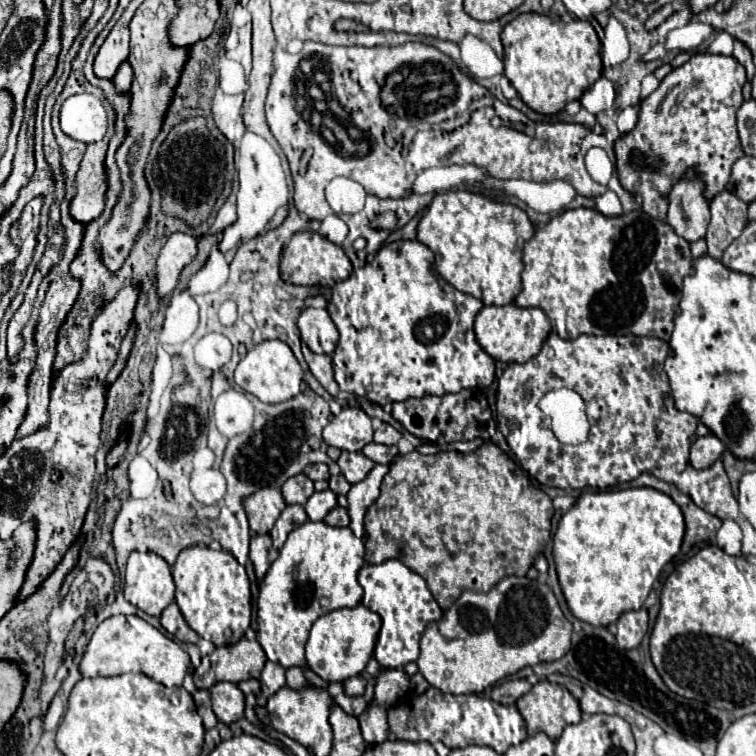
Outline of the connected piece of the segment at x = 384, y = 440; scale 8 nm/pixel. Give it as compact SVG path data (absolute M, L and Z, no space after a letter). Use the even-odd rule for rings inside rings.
M386 422L374 432L374 442L384 444L384 446L394 446L394 444L398 444L400 438L402 438L402 434L396 428L392 428L390 424L386 424Z

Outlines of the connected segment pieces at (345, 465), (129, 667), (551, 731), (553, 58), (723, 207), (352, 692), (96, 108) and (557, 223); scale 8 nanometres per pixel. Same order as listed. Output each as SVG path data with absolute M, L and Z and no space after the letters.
M342 452L338 458L338 466L344 478L350 484L356 484L356 482L362 482L370 474L370 470L374 468L374 462L366 458L362 452Z
M122 614L106 618L96 628L80 662L80 674L84 678L116 676L122 672L142 672L154 682L160 682L168 688L182 686L188 668L190 668L190 656L182 650L180 644L170 640L166 634L162 634L142 618L122 616Z
M540 680L528 694L524 694L516 706L526 720L528 736L536 732L544 732L548 738L560 738L566 722L562 718L562 688L558 684L550 684L548 680Z
M528 12L516 16L502 32L504 74L520 98L540 114L556 114L566 102L578 100L602 74L600 40L584 20L562 22L544 14Z
M724 190L710 204L712 220L708 226L708 254L714 260L722 260L722 252L732 240L742 234L742 228L748 224L748 204L736 198L732 192Z
M360 674L360 676L354 676L354 678L344 680L342 686L344 686L344 692L346 692L348 696L356 698L356 696L362 696L362 694L364 694L364 690L366 690L366 678Z
M76 94L62 104L60 126L70 138L90 144L106 136L108 116L98 98L92 94Z
M592 208L564 210L544 228L536 230L534 238L524 246L522 260L522 292L514 304L520 308L542 308L552 322L552 330L568 340L582 334L634 334L668 340L682 300L682 280L694 272L690 242L682 240L666 222L642 210L632 210L616 218L602 216Z

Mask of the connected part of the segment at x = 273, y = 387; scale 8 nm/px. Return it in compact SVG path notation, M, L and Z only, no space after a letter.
M266 340L262 344L256 344L252 350L248 350L248 354L240 360L240 364L236 366L234 382L244 392L254 394L262 402L280 404L280 402L294 398L300 392L302 368L300 368L300 364L288 344L284 344L282 340Z

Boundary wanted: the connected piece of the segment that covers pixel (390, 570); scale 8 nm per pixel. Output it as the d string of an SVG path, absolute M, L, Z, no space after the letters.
M386 560L382 564L364 564L358 582L364 588L362 604L382 618L374 658L382 668L404 668L414 662L420 654L420 636L424 628L442 616L424 578L406 568L400 560Z

